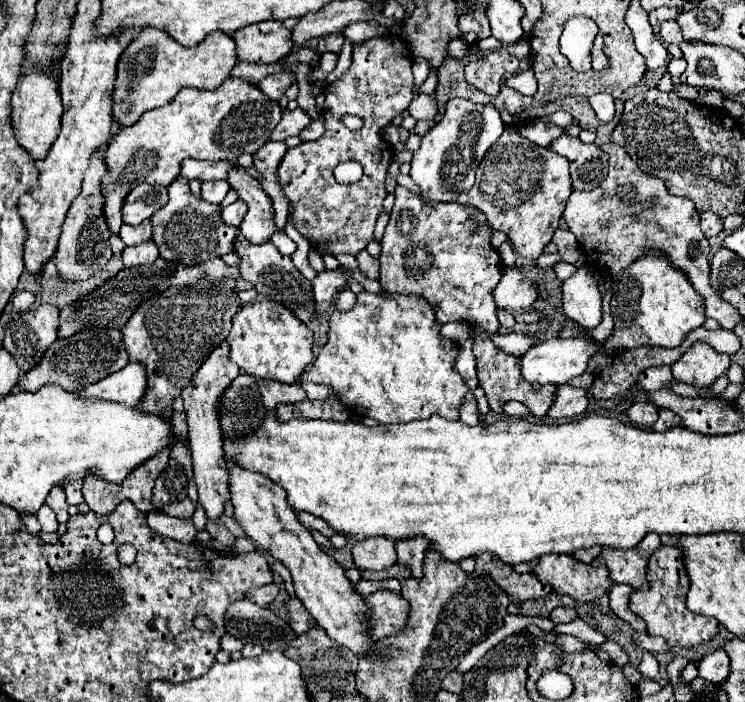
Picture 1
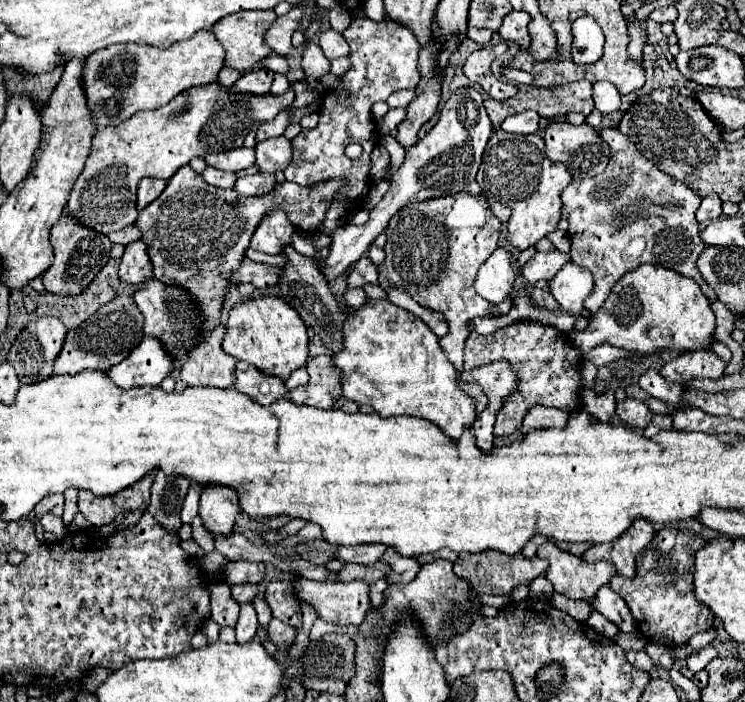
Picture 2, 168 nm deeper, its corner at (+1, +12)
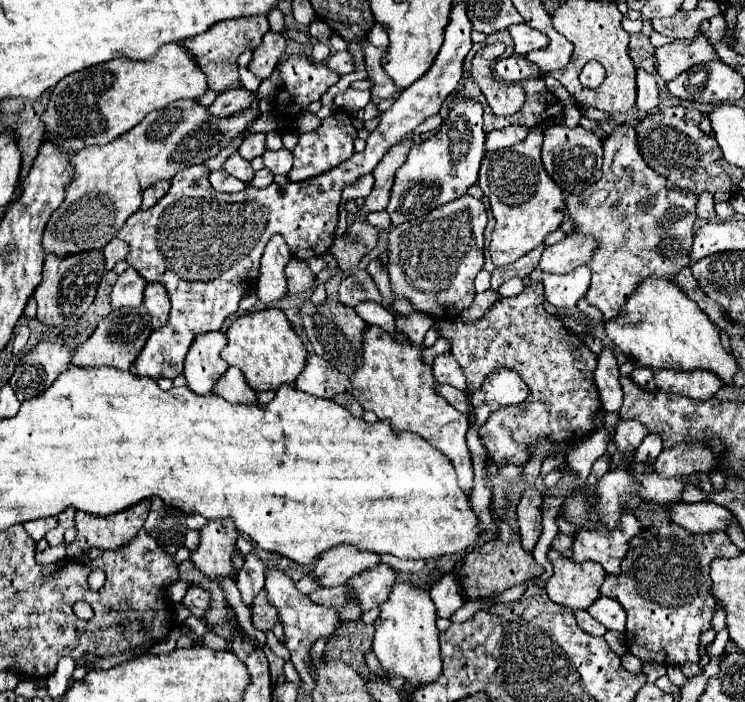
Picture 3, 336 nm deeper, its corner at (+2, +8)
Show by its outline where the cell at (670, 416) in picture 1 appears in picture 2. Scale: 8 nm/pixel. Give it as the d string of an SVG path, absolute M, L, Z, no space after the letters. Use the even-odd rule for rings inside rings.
M658 414L658 416L652 418L650 426L644 430L644 436L652 438L652 436L656 436L658 432L662 432L662 430L670 430L670 428L672 428L672 418L670 418L670 416L662 416L662 414Z

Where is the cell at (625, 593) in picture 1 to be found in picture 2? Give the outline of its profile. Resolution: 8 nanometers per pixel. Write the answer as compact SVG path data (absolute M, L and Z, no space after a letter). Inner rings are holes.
M602 586L598 590L596 598L592 600L592 608L596 612L600 612L604 618L608 618L612 624L616 624L620 628L620 632L634 632L636 630L636 622L632 620L628 606L624 604L624 600L616 592L612 592L610 586Z

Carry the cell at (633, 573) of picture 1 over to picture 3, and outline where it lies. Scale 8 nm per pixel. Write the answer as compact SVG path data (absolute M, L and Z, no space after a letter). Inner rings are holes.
M623 514L615 532L577 532L573 560L599 562L607 574L619 574L621 560L629 550L629 542L643 530L641 522L633 514Z

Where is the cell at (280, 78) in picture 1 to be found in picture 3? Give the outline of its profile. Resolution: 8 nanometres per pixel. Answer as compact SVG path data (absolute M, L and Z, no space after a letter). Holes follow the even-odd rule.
M239 86L239 88L231 88L231 90L221 92L207 110L213 116L231 116L235 112L247 110L255 102L255 98L257 98L255 92Z

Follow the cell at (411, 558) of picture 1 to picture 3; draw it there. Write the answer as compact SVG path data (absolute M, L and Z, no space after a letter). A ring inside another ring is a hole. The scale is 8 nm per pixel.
M379 562L377 566L353 576L353 580L347 582L347 586L357 590L355 596L359 596L361 610L365 612L383 604L389 598L397 578L399 578L399 572L393 566Z

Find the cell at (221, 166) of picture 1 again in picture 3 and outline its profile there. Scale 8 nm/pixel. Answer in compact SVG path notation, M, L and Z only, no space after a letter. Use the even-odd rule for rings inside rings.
M239 152L231 154L231 156L225 160L225 166L223 166L223 170L225 170L225 172L229 172L231 176L235 176L235 178L243 180L243 182L251 180L251 176L255 174L255 170L251 168L249 160L243 160L243 158L239 156Z

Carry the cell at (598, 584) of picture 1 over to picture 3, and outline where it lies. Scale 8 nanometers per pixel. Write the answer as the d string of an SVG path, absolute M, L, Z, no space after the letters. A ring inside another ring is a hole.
M549 550L547 556L553 564L553 576L545 586L549 598L571 610L587 610L601 596L599 588L605 580L603 566L597 562L577 564L555 550Z

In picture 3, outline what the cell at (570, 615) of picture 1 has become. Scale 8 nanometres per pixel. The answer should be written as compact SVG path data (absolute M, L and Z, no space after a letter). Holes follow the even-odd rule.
M577 610L577 612L575 612L575 618L577 618L579 628L585 630L587 634L591 634L591 636L603 636L603 634L607 632L593 616L589 616L585 610Z

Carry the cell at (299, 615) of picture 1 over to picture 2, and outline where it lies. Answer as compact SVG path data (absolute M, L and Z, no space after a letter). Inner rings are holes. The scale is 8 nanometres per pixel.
M280 580L280 582L270 582L266 586L266 594L264 594L266 604L272 608L272 616L282 620L284 624L292 626L292 628L300 628L302 626L302 610L296 604L296 600L292 598L292 584L290 580Z

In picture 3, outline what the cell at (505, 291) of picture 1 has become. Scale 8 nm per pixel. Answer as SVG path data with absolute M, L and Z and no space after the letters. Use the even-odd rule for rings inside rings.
M565 236L565 240L561 240L559 244L545 248L539 260L539 268L551 274L567 274L585 264L591 258L593 250L595 240L591 240L591 236Z

